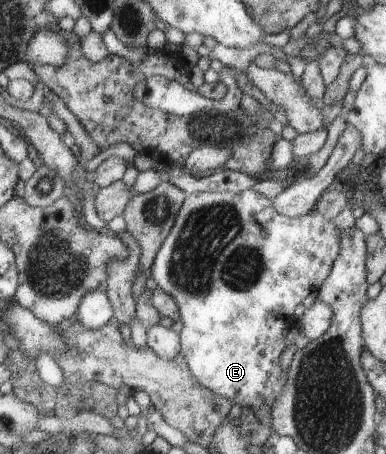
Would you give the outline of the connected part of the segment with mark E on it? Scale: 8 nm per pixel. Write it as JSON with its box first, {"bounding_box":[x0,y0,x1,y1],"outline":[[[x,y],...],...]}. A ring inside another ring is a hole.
{"bounding_box":[149,189,343,418],"outline":[[[246,189],[242,192],[199,192],[187,195],[176,215],[174,226],[154,257],[149,274],[154,278],[158,288],[169,294],[178,305],[183,324],[182,330],[179,332],[181,353],[200,386],[221,396],[222,399],[230,401],[233,405],[238,404],[241,410],[250,408],[256,418],[264,412],[271,412],[275,401],[283,393],[287,381],[287,372],[280,365],[280,354],[287,347],[284,338],[286,332],[295,325],[294,309],[302,303],[306,296],[310,296],[315,290],[318,291],[331,273],[330,269],[335,263],[336,257],[339,257],[342,231],[343,227],[334,226],[332,222],[322,218],[315,210],[296,218],[281,215],[275,211],[273,199],[261,195],[254,189]]]}

